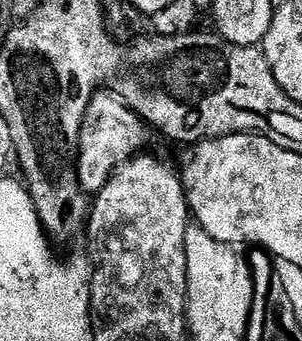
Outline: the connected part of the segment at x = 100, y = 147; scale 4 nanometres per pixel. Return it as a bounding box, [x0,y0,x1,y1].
[76,90,147,193]

